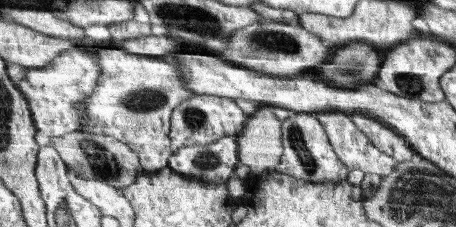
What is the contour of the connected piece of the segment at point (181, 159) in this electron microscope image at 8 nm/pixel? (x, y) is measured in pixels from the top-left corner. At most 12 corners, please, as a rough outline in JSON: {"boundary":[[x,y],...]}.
{"boundary":[[239,136],[178,148],[169,166],[187,178],[228,183]]}

